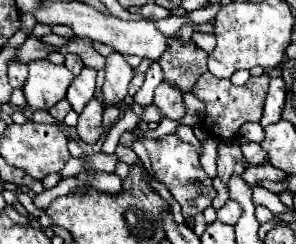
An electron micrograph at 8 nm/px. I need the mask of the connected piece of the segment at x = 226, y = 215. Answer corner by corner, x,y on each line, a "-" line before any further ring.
227,200
225,202
225,206
221,208
221,210
217,210
217,218
221,220
221,222
225,222
225,224
231,224
231,226
235,226
237,224
237,220
239,220
239,216
241,216
241,206
235,202
235,200

